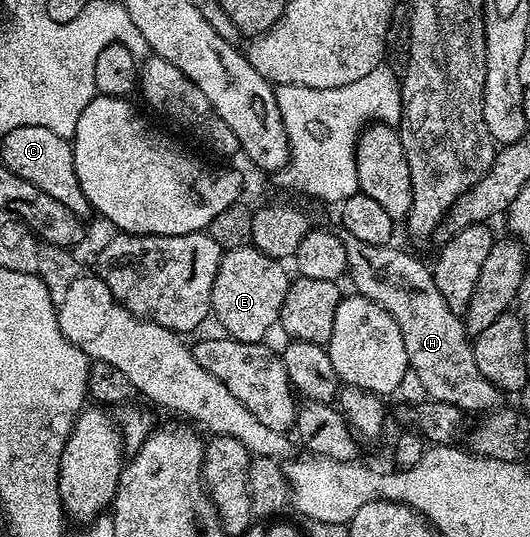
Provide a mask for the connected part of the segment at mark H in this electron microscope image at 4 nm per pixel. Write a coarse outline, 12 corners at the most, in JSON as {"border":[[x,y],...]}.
{"border":[[347,233],[353,289],[400,324],[426,398],[499,409],[433,269]]}

